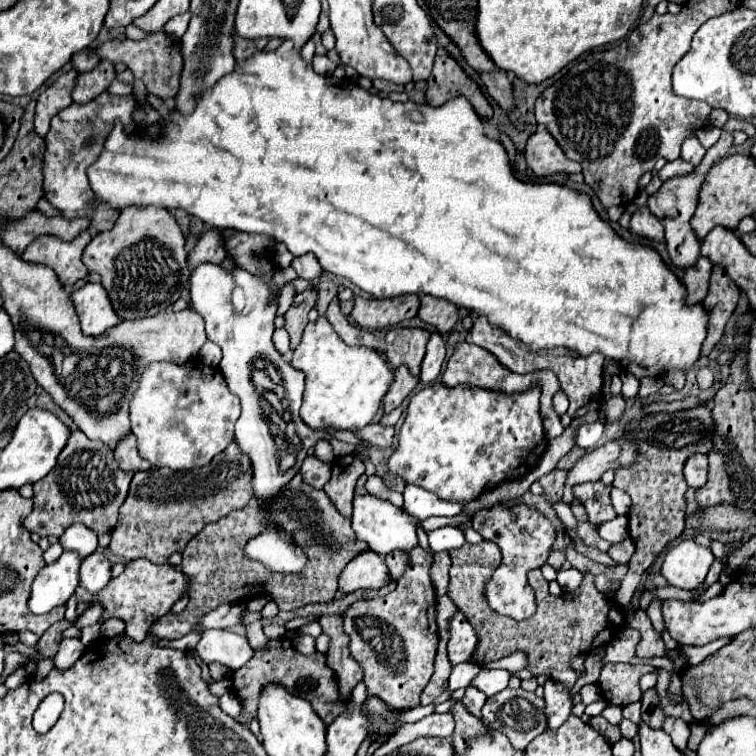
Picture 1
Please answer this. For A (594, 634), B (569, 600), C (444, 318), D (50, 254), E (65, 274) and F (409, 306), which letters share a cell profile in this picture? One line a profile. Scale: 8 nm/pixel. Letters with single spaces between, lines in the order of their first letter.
A B
C
D E
F

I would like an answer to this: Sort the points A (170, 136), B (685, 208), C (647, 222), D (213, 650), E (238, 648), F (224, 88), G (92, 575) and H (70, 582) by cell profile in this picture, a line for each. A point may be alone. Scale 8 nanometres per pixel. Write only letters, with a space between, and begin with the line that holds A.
A F
B
C
D E
G
H

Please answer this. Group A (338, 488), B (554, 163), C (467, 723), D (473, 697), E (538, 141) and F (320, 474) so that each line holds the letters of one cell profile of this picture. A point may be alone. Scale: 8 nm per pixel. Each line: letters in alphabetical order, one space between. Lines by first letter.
A
B E
C
D
F

